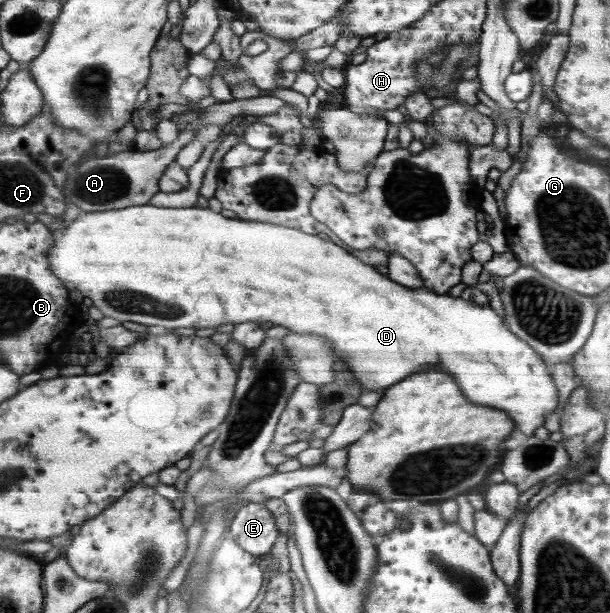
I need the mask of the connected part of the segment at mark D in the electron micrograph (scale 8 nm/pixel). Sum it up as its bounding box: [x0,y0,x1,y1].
[48,203,556,436]

